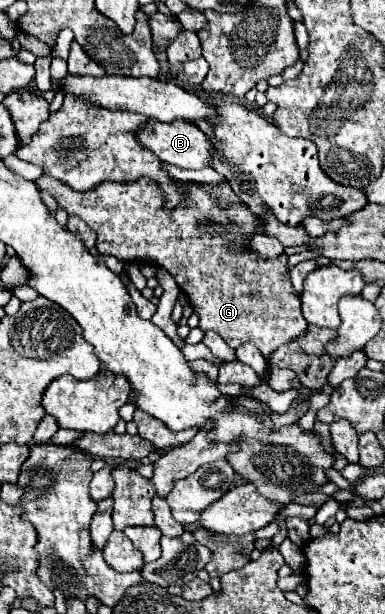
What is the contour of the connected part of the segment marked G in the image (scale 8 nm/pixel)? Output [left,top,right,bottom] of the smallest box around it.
[36,177,308,359]

